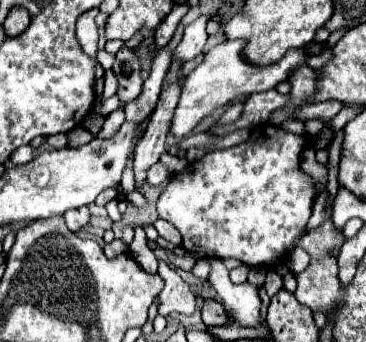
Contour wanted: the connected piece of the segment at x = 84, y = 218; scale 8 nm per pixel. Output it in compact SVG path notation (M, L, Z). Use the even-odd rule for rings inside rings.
M81 207L81 209L69 209L69 213L65 213L63 215L65 217L65 221L67 221L67 227L73 231L73 233L77 233L79 229L83 229L87 223L89 223L89 209L87 207Z

